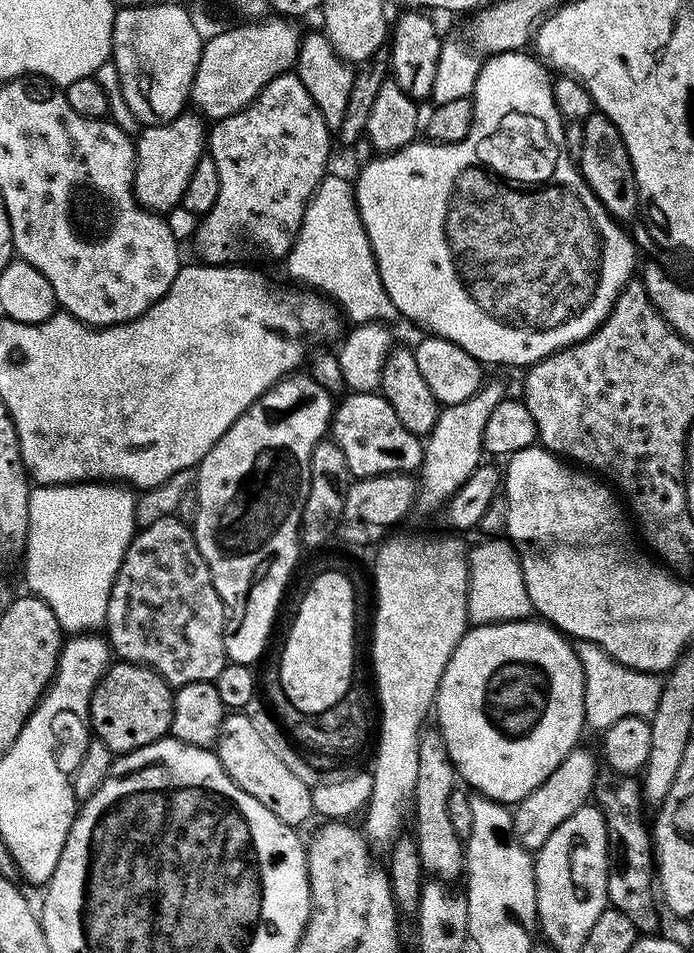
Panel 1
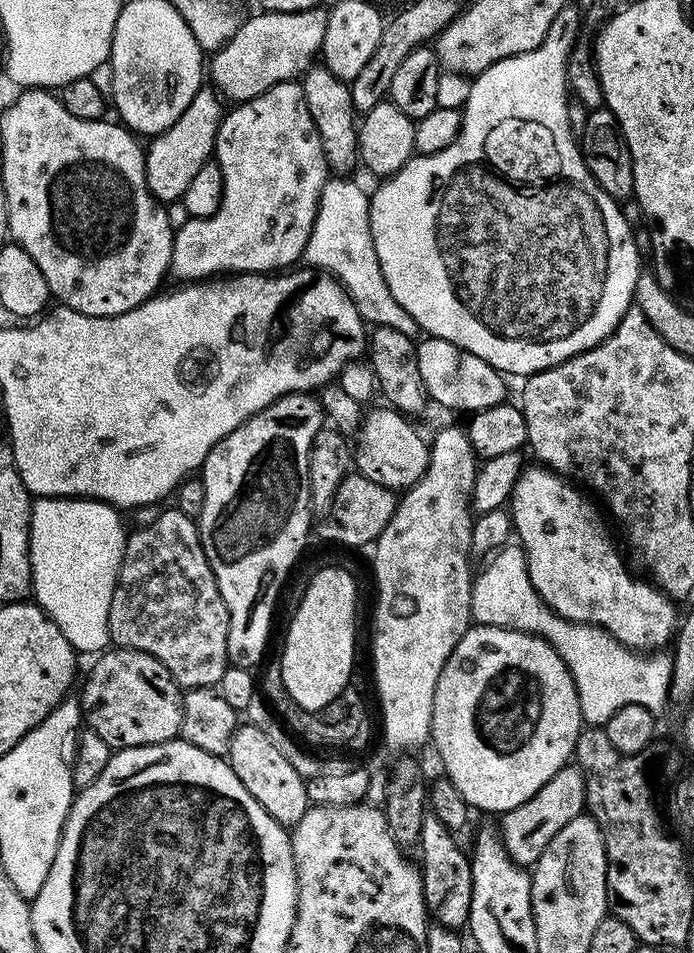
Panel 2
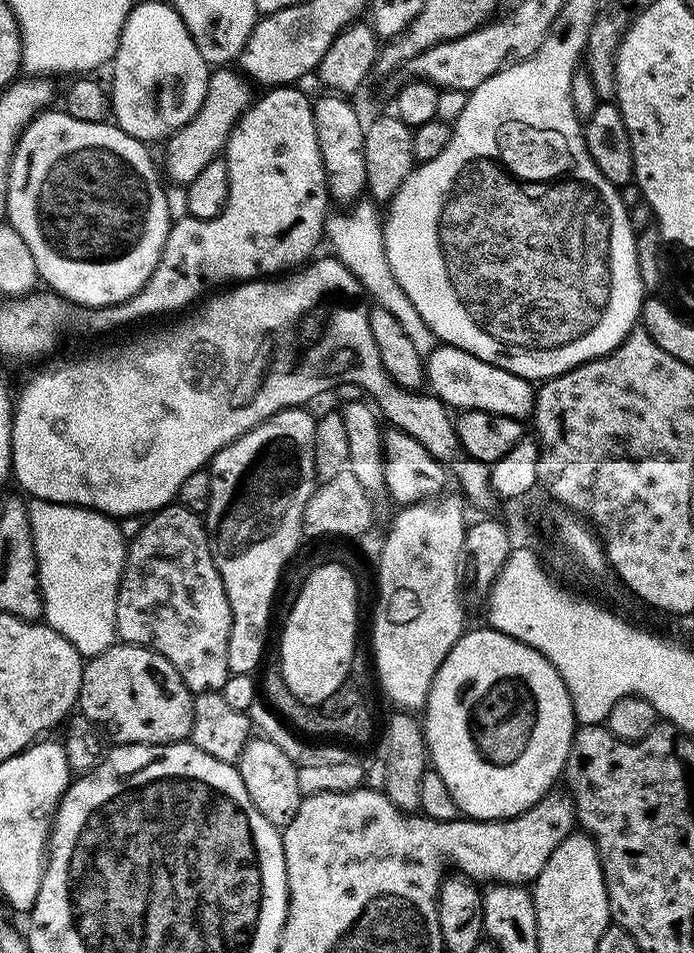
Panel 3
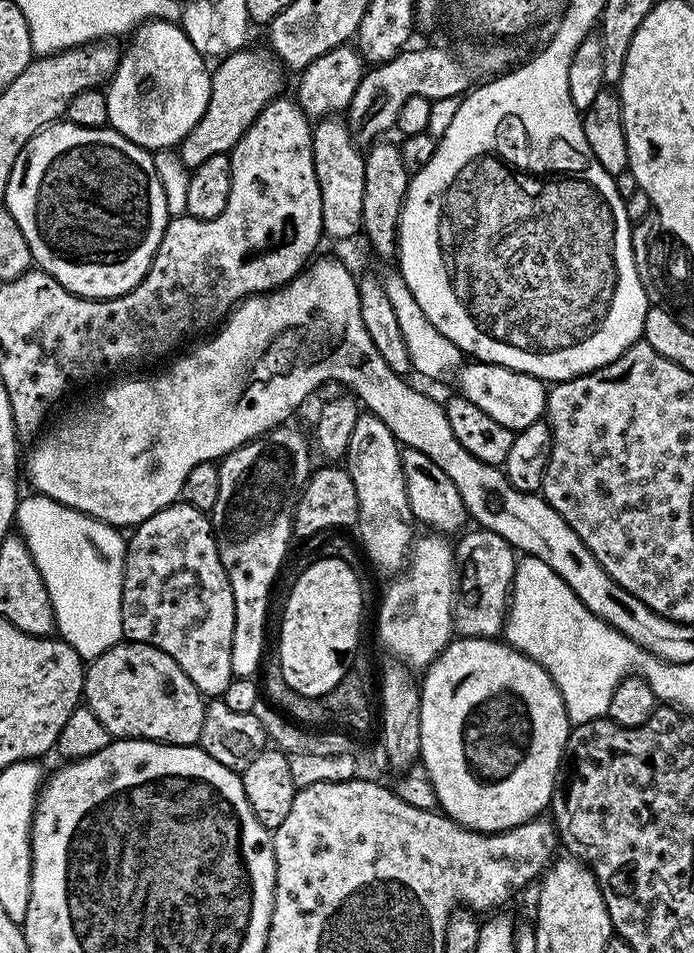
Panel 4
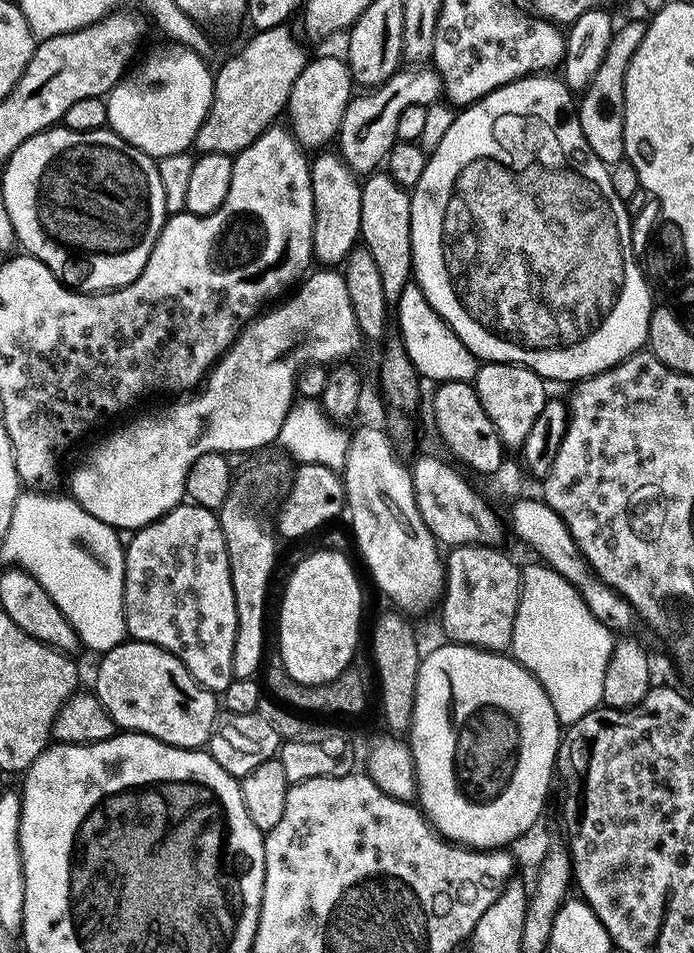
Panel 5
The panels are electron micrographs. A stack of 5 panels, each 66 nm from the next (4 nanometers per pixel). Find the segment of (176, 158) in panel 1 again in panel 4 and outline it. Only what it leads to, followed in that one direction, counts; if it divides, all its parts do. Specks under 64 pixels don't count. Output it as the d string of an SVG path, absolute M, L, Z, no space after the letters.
M248 51L231 53L217 63L220 64L217 68L211 69L212 85L206 114L178 145L180 158L189 170L202 166L202 162L206 162L206 158L214 154L231 153L232 147L244 137L258 114L262 114L265 106L283 93L280 91L284 88L285 69L275 59L270 58L267 51Z

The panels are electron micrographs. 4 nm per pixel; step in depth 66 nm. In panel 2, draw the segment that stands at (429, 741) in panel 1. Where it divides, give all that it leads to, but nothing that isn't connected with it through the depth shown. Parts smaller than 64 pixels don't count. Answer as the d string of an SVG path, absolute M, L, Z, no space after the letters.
M437 818L425 819L418 841L418 867L424 877L424 903L434 909L435 919L437 916L440 919L437 921L443 927L460 930L467 925L470 914L472 862L469 853L464 853L456 845L455 838L457 837Z

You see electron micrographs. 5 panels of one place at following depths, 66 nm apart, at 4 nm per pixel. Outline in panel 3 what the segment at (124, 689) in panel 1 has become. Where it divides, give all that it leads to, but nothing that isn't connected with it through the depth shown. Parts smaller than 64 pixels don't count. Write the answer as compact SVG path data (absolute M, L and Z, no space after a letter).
M117 642L109 646L106 650L102 650L102 654L91 657L85 663L84 673L82 674L82 690L80 691L78 701L78 712L79 715L85 716L90 722L94 722L96 727L107 733L109 737L112 735L114 738L113 741L116 744L174 744L187 741L191 737L193 699L194 693L186 686L186 682L182 682L178 670L174 670L174 666L170 666L170 662L166 662L166 658L162 658L162 654L158 654L152 648L144 648L141 644Z

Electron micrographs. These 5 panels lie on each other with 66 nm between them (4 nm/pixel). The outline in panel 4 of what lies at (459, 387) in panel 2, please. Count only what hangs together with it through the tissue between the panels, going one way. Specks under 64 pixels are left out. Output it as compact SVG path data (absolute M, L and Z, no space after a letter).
M468 362L459 369L459 395L466 397L478 410L486 410L494 422L502 422L513 434L520 432L526 426L538 422L545 415L548 407L548 388L545 381L537 376L531 376L518 370L510 370L497 364L482 364Z

